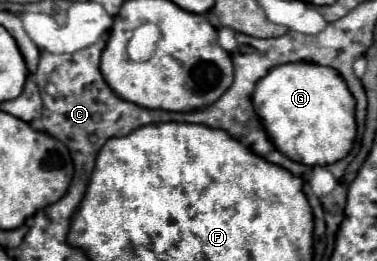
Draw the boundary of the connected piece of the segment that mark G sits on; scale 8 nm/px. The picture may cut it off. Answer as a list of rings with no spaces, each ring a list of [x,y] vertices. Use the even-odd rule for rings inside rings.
[[[285,63],[259,79],[253,107],[273,145],[289,159],[303,165],[331,165],[343,159],[355,141],[355,97],[333,67],[317,63]]]

